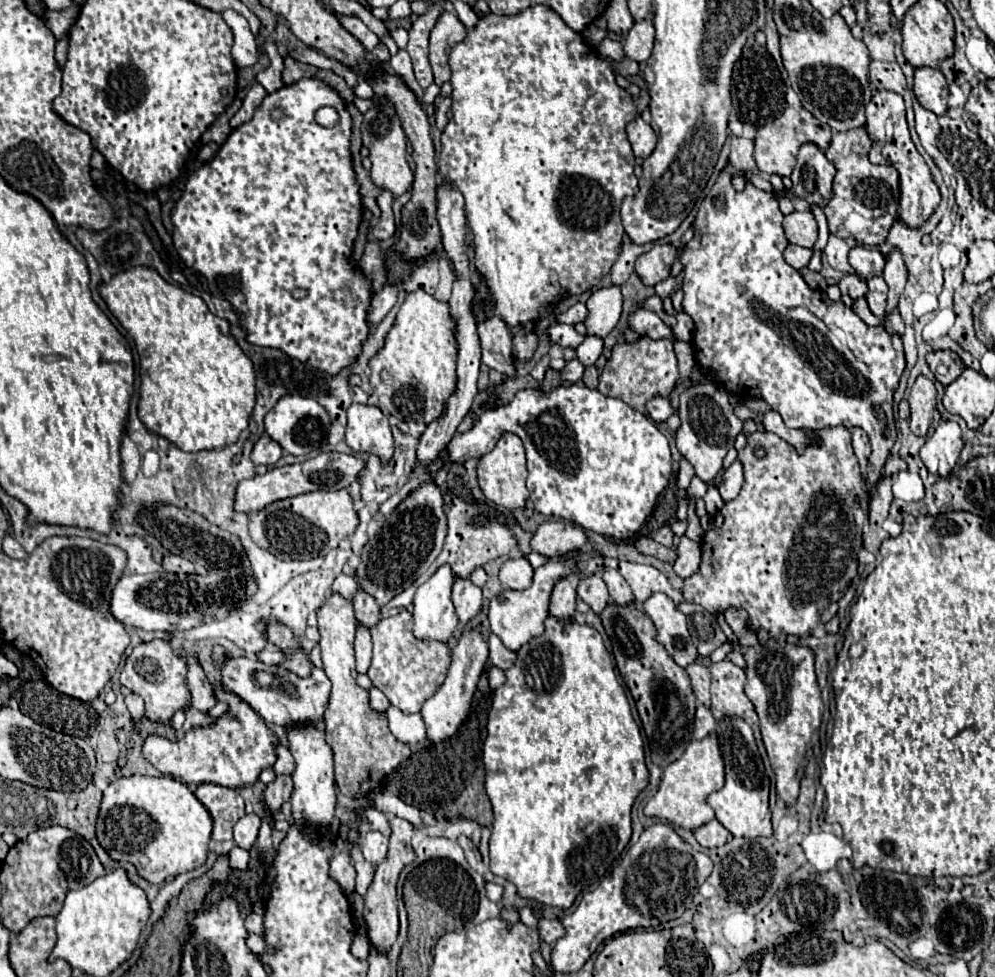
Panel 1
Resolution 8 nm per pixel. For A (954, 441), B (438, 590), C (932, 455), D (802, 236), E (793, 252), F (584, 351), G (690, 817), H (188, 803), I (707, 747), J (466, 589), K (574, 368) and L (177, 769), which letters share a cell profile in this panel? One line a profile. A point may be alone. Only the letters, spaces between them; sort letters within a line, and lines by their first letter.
A C
B
D
E
F
G I
H
J
K
L

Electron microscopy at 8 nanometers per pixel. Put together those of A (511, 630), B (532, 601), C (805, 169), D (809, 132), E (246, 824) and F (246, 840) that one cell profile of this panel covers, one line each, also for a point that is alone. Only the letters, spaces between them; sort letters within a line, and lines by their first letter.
A B
C
D
E F

